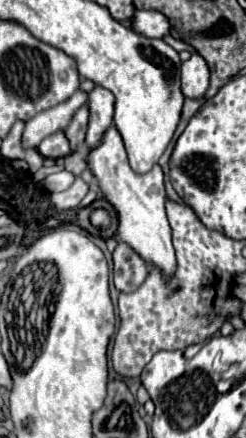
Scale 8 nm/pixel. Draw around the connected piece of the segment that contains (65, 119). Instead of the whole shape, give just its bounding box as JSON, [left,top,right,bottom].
[21,91,87,149]

